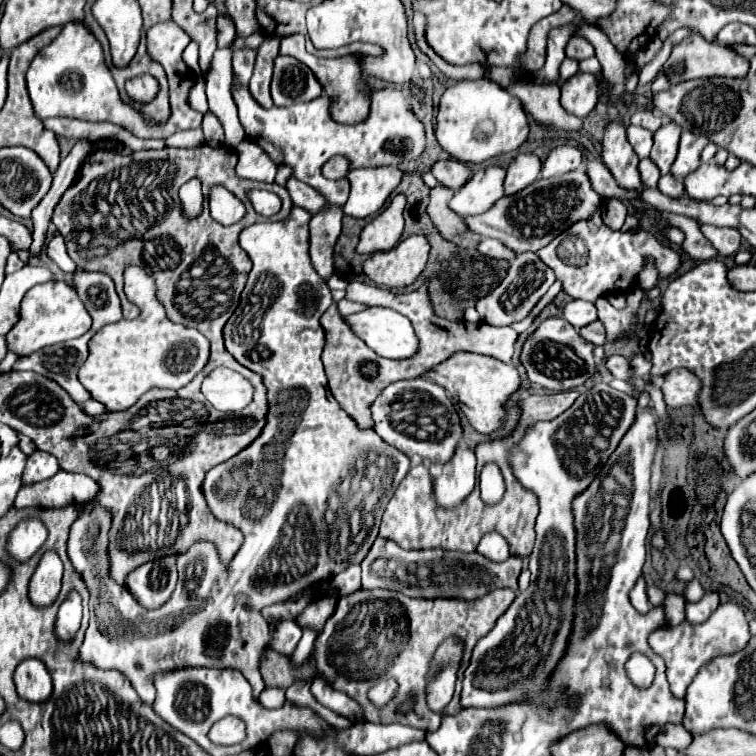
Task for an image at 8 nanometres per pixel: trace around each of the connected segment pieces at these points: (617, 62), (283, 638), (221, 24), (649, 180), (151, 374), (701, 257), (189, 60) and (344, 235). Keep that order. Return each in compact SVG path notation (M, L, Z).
M583 25L579 27L573 35L583 35L589 43L593 43L595 57L601 63L601 69L605 69L605 77L611 83L611 99L613 101L622 100L625 94L625 59L621 53L609 43L605 33L593 25Z
M275 621L269 625L271 641L269 645L283 655L291 655L301 639L301 627L295 621Z
M219 15L217 19L217 29L219 29L219 35L217 35L217 41L219 41L219 47L227 47L231 45L231 41L235 39L235 25L231 19Z
M647 157L647 159L641 159L639 161L639 173L641 173L641 181L647 185L647 187L655 187L657 181L659 181L659 169L657 165Z
M127 267L124 271L124 291L129 301L140 309L140 315L133 321L119 321L105 325L101 331L93 335L89 341L89 357L85 365L79 369L77 377L81 385L89 391L91 399L105 405L107 411L125 411L131 407L143 393L149 389L181 389L179 387L179 373L199 373L207 359L209 359L209 341L197 329L189 329L177 323L171 323L165 315L163 305L155 297L153 277L145 273L141 267Z
M661 213L661 217L685 233L685 241L681 245L685 255L689 255L695 261L707 261L713 255L717 255L717 251L713 251L711 243L703 237L699 223L695 219L689 219L683 215L671 215L671 213Z
M191 41L187 45L187 49L183 51L183 61L187 63L187 67L191 67L195 73L201 73L199 71L199 45L195 41Z
M343 217L343 231L337 239L335 245L335 253L333 253L333 261L335 261L335 273L341 279L347 281L363 281L365 283L365 275L361 271L363 261L367 259L367 255L359 255L355 251L355 245L359 241L359 233L365 227L365 219L353 219L353 217Z

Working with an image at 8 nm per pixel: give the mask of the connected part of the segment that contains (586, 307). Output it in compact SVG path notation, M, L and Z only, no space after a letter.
M571 299L569 303L565 303L563 307L563 317L575 327L583 327L591 321L597 319L597 311L595 311L595 305L589 303L589 301L581 301L581 299Z

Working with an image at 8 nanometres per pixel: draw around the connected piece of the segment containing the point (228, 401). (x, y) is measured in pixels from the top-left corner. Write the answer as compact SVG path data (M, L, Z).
M217 367L205 377L201 393L219 411L243 409L253 399L251 383L239 373L229 371L225 367Z

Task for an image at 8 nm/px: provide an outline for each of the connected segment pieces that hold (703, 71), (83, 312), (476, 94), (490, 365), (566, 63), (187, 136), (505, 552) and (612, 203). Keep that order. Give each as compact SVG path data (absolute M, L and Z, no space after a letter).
M693 33L685 37L679 45L675 45L665 63L665 75L671 85L691 79L705 79L705 77L745 77L747 69L749 69L749 61L741 57L733 47L721 45L717 41L707 41L701 33Z
M49 281L43 287L33 287L21 301L19 321L7 333L7 349L17 357L25 357L41 351L43 347L81 337L91 327L91 317L71 285L63 281Z
M489 77L459 81L449 87L439 103L435 137L443 151L461 163L483 163L485 159L517 151L529 137L529 123L523 105L505 87Z
M457 351L437 367L429 369L425 377L437 385L441 385L451 399L455 399L465 413L467 421L479 431L479 433L493 433L503 419L503 403L507 397L519 389L519 375L517 369L509 363L497 361L489 355L481 353L469 353L469 351Z
M564 59L559 69L559 83L567 81L569 77L573 77L579 71L579 63L574 59Z
M193 129L193 131L181 131L181 133L175 133L166 139L167 147L183 147L183 149L189 149L189 147L197 147L197 145L203 145L205 139L203 139L203 131L201 129Z
M491 531L491 533L483 535L483 539L479 541L477 553L483 555L485 559L489 559L489 561L501 563L501 561L505 561L509 557L509 547L505 545L505 539L499 533Z
M609 199L603 203L603 223L611 227L613 231L619 231L625 223L627 217L627 207L619 199Z

